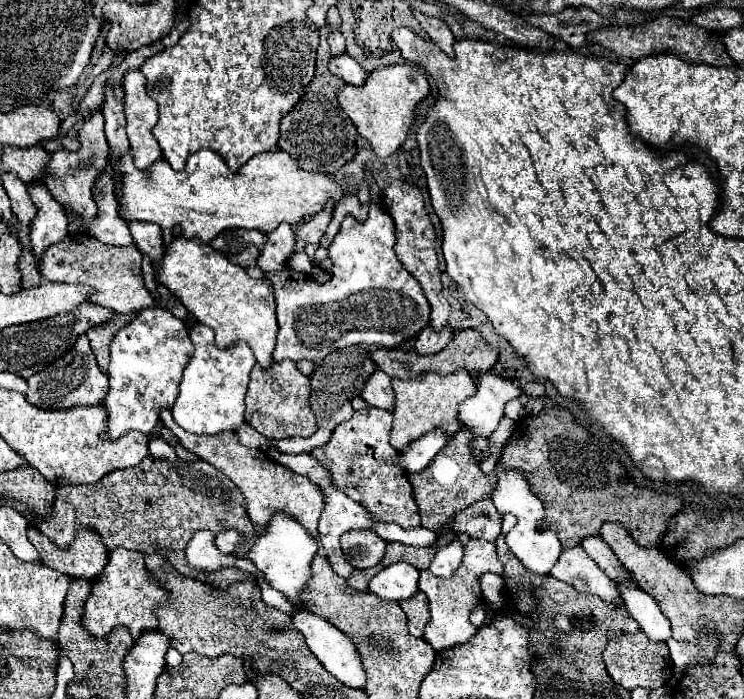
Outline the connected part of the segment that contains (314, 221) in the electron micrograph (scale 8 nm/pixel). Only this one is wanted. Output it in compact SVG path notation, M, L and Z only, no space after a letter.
M329 200L319 214L315 214L307 224L301 224L301 228L297 232L297 252L303 250L305 244L317 244L321 240L321 236L325 234L327 226L331 222L333 208L335 208L335 200Z

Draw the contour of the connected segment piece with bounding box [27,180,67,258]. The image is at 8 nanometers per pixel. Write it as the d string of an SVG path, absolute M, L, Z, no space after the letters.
M41 180L29 184L29 196L37 206L37 218L31 224L31 244L33 252L39 258L45 248L57 244L67 234L67 218L59 202L47 192L47 186Z

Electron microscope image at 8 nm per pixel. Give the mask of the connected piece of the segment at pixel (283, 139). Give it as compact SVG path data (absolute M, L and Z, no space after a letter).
M321 30L321 42L317 48L317 64L315 64L315 76L311 84L305 88L303 96L287 112L279 126L279 142L277 148L295 156L299 168L307 172L321 172L321 174L335 174L339 168L343 168L353 156L357 154L357 130L351 124L351 120L345 116L345 112L339 108L335 92L343 86L343 80L333 76L327 68L327 62L331 58L329 44L327 44L327 32Z

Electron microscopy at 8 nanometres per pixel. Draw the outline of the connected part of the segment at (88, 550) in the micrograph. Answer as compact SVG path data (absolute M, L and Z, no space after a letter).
M33 526L27 528L27 536L29 542L39 550L45 566L63 574L71 574L75 578L89 580L97 576L109 562L109 550L101 542L101 534L89 528L79 528L75 540L67 548L55 546L53 540L49 540Z

